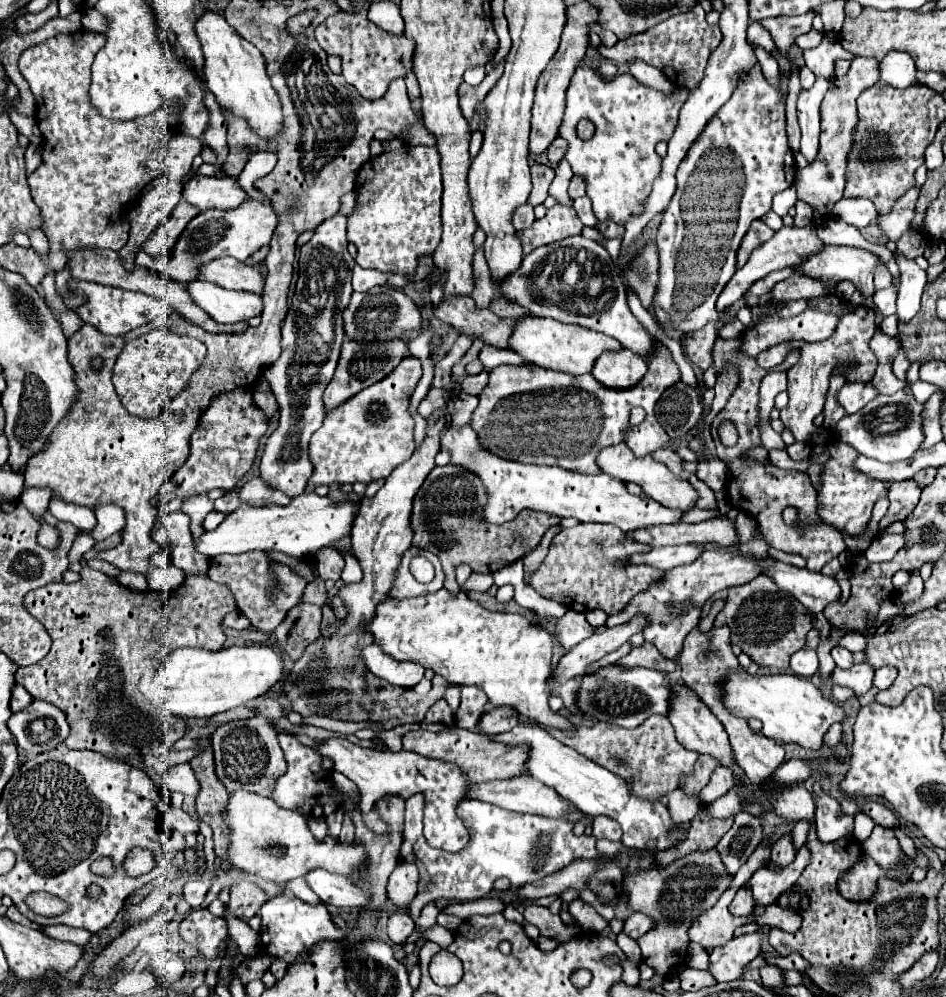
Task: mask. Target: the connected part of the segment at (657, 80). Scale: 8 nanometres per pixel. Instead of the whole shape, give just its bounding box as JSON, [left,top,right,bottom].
[628,59,672,91]

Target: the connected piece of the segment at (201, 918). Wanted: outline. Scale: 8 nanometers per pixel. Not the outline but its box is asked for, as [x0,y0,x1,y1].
[180,909,228,959]

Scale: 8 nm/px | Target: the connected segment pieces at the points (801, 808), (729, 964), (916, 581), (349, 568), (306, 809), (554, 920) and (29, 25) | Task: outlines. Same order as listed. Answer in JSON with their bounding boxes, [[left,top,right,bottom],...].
[[770,787,814,819],[710,925,764,981],[898,571,924,603],[340,549,362,583],[272,733,342,819],[524,905,578,943],[16,1,58,35]]

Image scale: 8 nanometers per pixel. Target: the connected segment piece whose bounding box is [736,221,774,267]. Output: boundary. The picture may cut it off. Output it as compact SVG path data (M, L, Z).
M752 221L750 229L746 231L746 235L744 235L744 239L742 239L740 247L738 247L736 267L742 267L742 265L748 261L750 253L752 253L756 247L760 247L764 241L768 241L772 235L774 235L774 231L772 231L770 227L766 227L762 221Z

